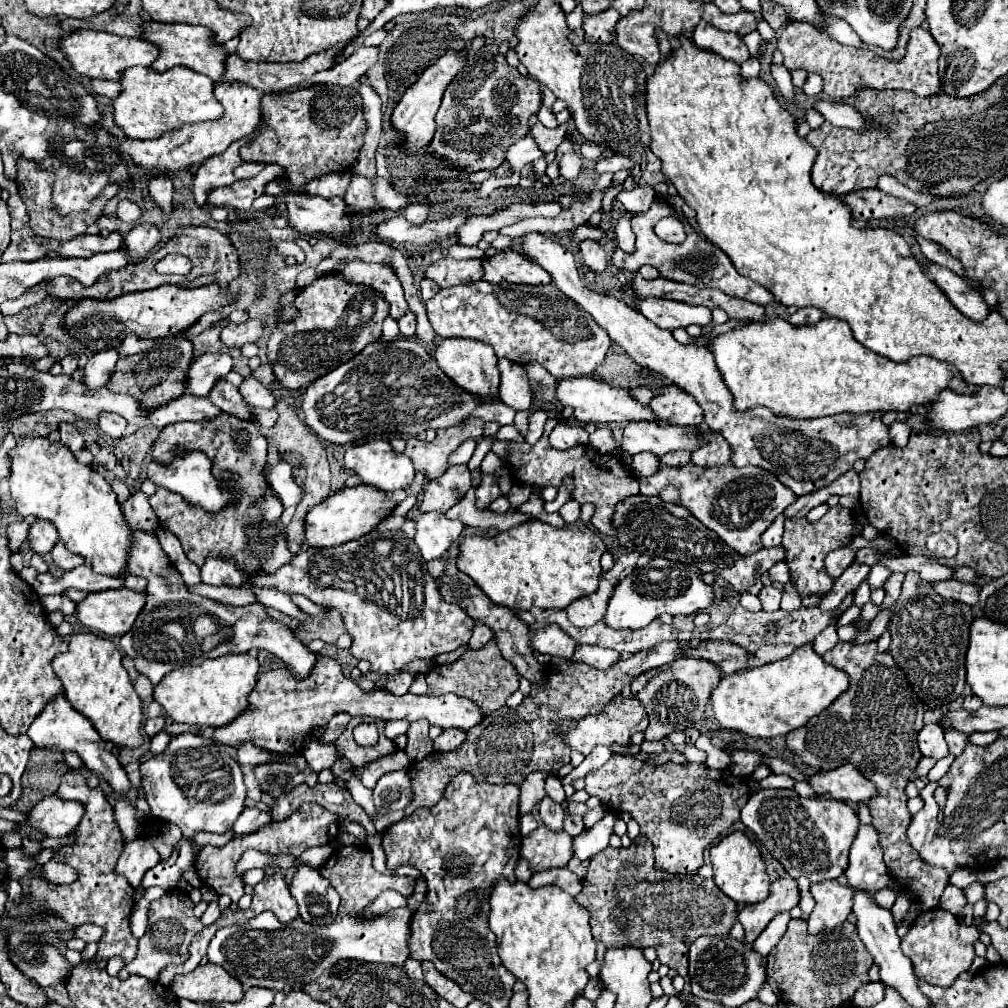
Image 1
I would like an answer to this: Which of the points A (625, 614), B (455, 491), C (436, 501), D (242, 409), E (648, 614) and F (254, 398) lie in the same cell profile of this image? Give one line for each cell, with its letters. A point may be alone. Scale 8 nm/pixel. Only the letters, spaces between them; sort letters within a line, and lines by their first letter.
A E
B C
D
F

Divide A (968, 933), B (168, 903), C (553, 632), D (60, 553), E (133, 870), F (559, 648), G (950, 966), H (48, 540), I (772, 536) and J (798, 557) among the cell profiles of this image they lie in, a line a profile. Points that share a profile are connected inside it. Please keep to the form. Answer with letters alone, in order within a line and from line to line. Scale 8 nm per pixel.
A G
B
C F
D
E
H
I
J

